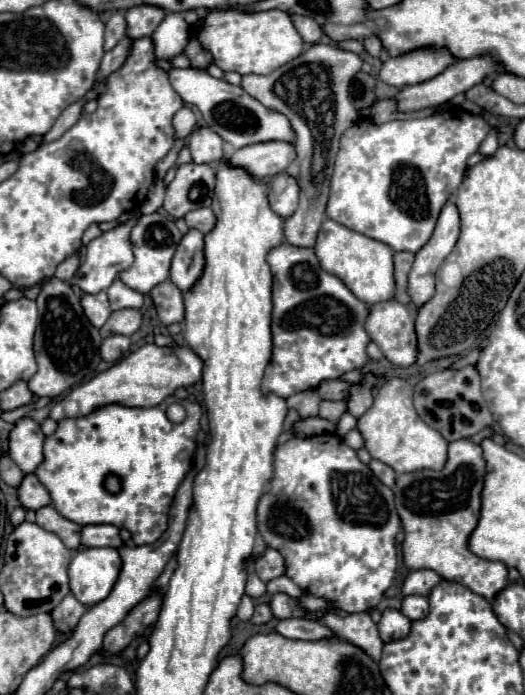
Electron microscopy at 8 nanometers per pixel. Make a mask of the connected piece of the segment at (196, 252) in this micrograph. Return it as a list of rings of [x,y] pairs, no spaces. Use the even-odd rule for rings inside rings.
[[[189,229],[177,245],[173,263],[171,263],[171,281],[187,291],[199,279],[203,271],[203,233],[197,229]]]

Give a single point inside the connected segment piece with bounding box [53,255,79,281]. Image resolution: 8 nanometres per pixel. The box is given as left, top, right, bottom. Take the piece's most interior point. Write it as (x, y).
(65, 271)

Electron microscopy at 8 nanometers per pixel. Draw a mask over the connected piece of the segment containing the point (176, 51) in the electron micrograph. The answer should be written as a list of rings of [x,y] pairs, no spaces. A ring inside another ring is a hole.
[[[167,13],[151,37],[155,43],[155,55],[159,59],[173,59],[185,51],[191,27],[185,23],[181,13]]]

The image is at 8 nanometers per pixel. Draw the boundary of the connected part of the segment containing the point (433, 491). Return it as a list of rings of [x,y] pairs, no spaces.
[[[461,439],[461,441],[449,443],[445,469],[441,469],[441,471],[423,469],[423,471],[413,471],[413,473],[399,473],[397,481],[393,485],[393,493],[395,493],[397,513],[401,517],[401,525],[405,531],[405,541],[403,541],[405,567],[407,569],[433,569],[443,579],[457,581],[457,583],[469,587],[473,593],[491,601],[507,585],[507,567],[499,561],[481,559],[481,557],[473,555],[467,547],[467,537],[475,529],[477,519],[479,519],[483,477],[485,477],[485,461],[481,457],[481,447],[477,443]]]

